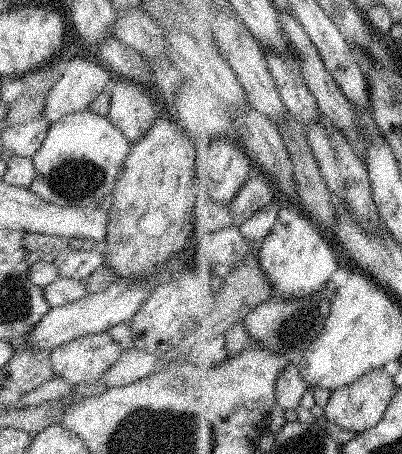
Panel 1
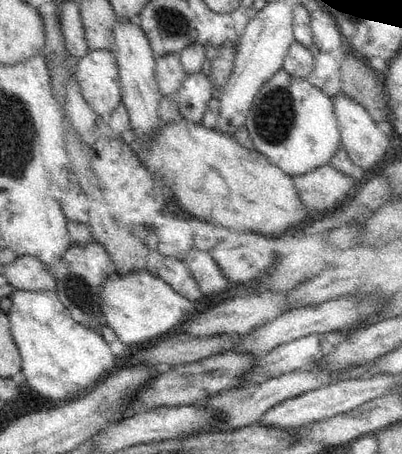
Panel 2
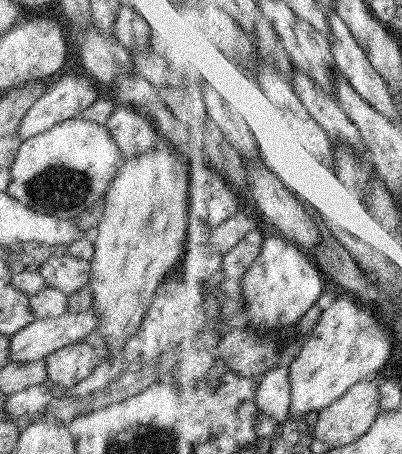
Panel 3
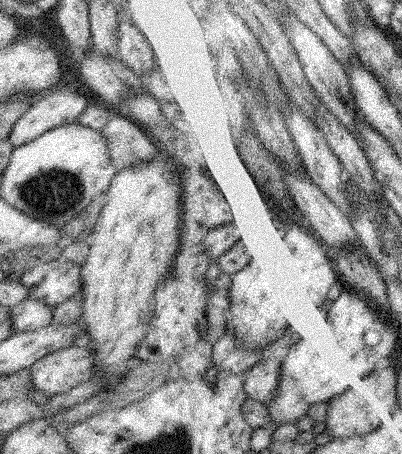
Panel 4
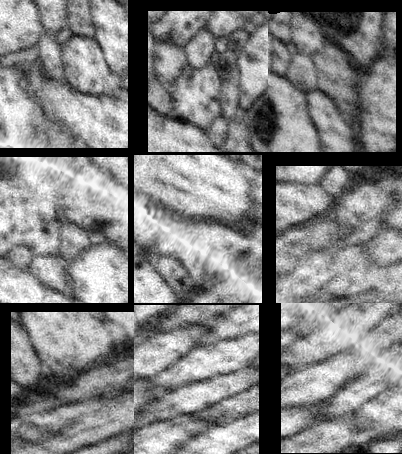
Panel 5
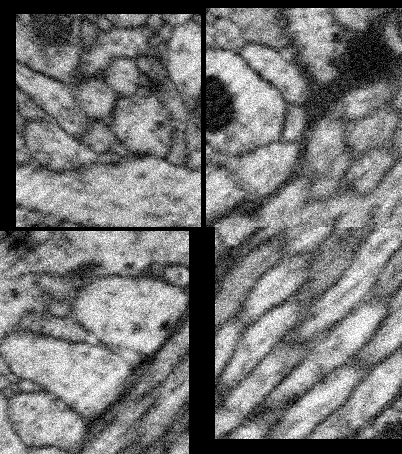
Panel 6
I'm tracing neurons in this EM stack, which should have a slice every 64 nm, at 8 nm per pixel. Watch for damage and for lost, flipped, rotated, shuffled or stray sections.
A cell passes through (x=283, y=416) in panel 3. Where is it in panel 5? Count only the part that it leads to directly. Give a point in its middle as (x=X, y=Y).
(x=49, y=271)

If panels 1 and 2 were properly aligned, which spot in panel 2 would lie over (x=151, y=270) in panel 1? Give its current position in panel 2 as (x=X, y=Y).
(x=171, y=168)

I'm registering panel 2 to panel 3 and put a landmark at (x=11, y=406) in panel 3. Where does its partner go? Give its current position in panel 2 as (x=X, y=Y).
(x=66, y=3)

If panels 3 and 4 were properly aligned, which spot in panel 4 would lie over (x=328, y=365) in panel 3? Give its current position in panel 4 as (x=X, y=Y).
(x=347, y=350)

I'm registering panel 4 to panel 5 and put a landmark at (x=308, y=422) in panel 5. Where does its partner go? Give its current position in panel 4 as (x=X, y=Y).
(x=373, y=90)

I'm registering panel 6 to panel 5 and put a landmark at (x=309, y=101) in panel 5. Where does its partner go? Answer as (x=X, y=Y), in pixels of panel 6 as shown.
(x=251, y=59)

